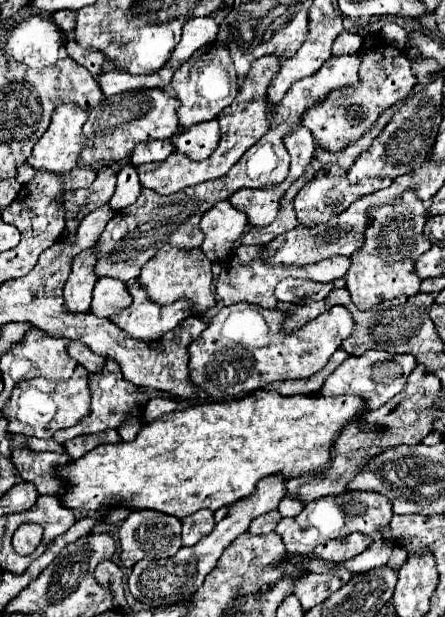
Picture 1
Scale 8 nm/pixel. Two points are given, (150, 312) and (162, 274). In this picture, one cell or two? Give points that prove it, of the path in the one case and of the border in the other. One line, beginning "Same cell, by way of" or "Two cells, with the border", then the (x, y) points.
Two cells, with the border (137, 280), (144, 293), (148, 296), (148, 299), (156, 303), (156, 305), (169, 305), (181, 300), (191, 301), (191, 316)

